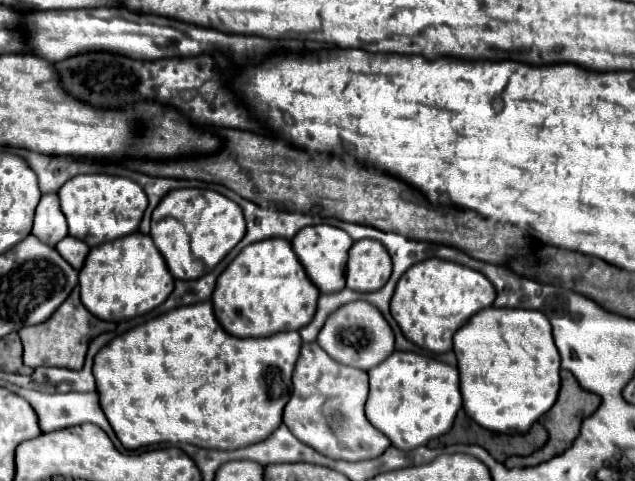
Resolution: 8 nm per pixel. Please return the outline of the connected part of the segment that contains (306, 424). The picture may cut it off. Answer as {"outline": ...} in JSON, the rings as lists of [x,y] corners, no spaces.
{"outline":[[[317,342],[303,344],[293,372],[293,394],[283,410],[283,424],[317,452],[347,462],[371,460],[389,446],[387,438],[375,430],[363,412],[367,402],[367,372],[335,362]]]}

